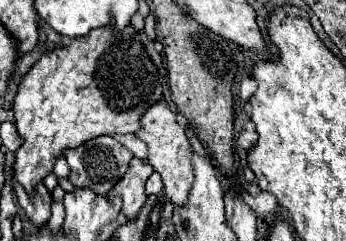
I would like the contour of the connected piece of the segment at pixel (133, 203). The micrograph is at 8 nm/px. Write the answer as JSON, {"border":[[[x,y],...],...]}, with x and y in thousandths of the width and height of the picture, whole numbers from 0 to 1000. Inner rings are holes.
{"border":[[[384,656],[384,680],[373,697],[373,714],[315,788],[309,822],[327,830],[332,813],[350,813],[355,830],[355,888],[367,905],[396,905],[413,846],[425,838],[425,805],[419,805],[419,755],[436,730],[442,697],[425,672],[408,672],[396,656]]]}

